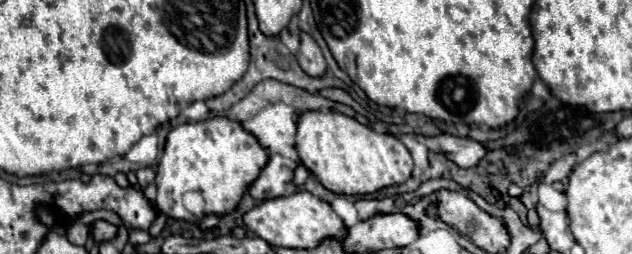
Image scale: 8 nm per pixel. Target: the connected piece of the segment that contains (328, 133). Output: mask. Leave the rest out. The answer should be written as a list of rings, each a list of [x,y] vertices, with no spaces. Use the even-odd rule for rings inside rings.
[[[306,111],[298,119],[296,151],[302,165],[336,195],[370,195],[412,177],[412,155],[394,135],[380,135],[338,111]]]

